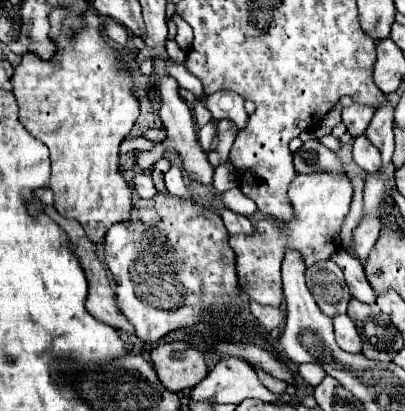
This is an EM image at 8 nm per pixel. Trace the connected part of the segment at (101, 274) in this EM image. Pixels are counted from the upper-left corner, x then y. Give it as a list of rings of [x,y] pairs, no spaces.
[[[42,205],[44,207],[44,211],[68,233],[68,237],[72,237],[72,245],[74,245],[74,249],[76,249],[76,255],[80,257],[80,263],[84,265],[84,273],[88,273],[88,301],[86,301],[86,309],[88,309],[88,313],[92,313],[96,319],[100,319],[102,323],[108,323],[110,327],[114,327],[114,329],[118,329],[118,331],[124,331],[124,333],[130,333],[130,335],[134,335],[134,327],[132,327],[132,323],[128,323],[128,319],[124,317],[124,313],[120,311],[120,307],[118,307],[118,301],[116,301],[116,293],[114,293],[114,289],[112,289],[112,285],[110,285],[110,279],[108,279],[108,273],[106,273],[106,269],[104,269],[104,265],[100,263],[100,259],[98,259],[98,255],[96,255],[96,245],[86,237],[86,233],[84,233],[84,229],[82,229],[82,225],[74,219],[68,219],[68,217],[62,217],[54,207],[46,207],[46,205]]]

